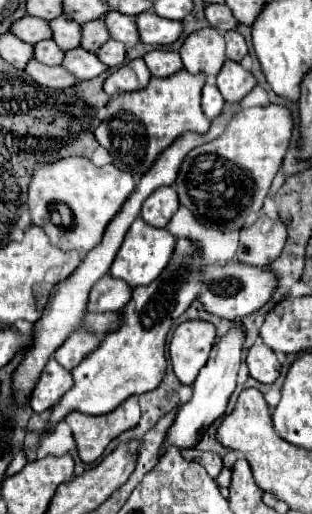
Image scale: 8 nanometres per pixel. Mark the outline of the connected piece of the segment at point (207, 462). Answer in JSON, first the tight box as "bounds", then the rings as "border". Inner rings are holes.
{"bounds":[181,449,223,479],"border":[[[187,449],[187,451],[181,451],[181,455],[183,455],[183,459],[187,459],[187,461],[197,461],[197,463],[201,463],[213,479],[217,479],[219,471],[223,469],[221,457],[219,457],[217,453],[203,453],[203,451]]]}

